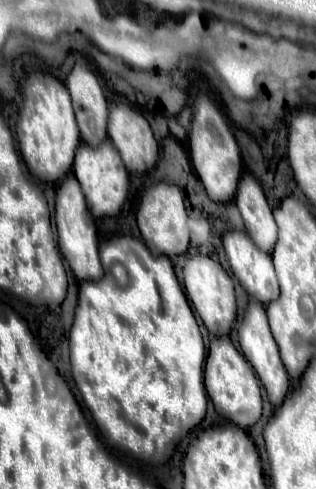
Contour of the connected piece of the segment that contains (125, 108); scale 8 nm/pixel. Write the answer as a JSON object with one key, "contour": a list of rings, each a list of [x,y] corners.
{"contour":[[[128,102],[110,104],[108,138],[120,152],[130,174],[146,174],[156,166],[158,144],[150,124]]]}

